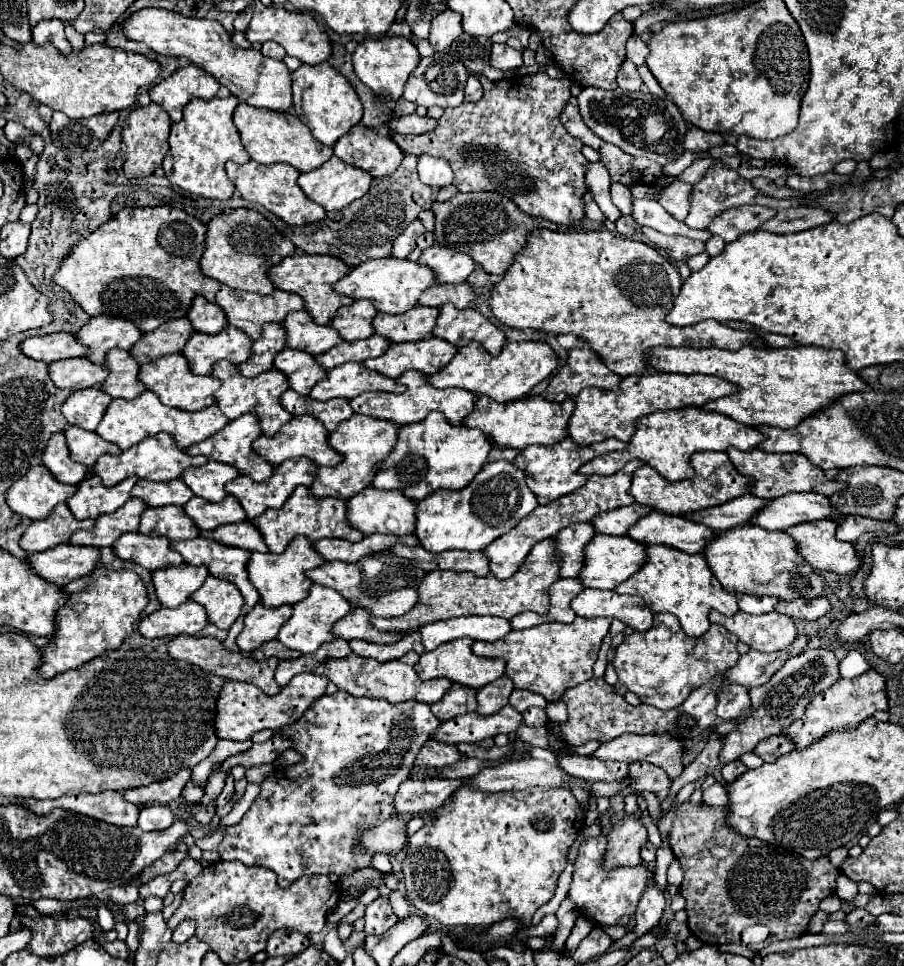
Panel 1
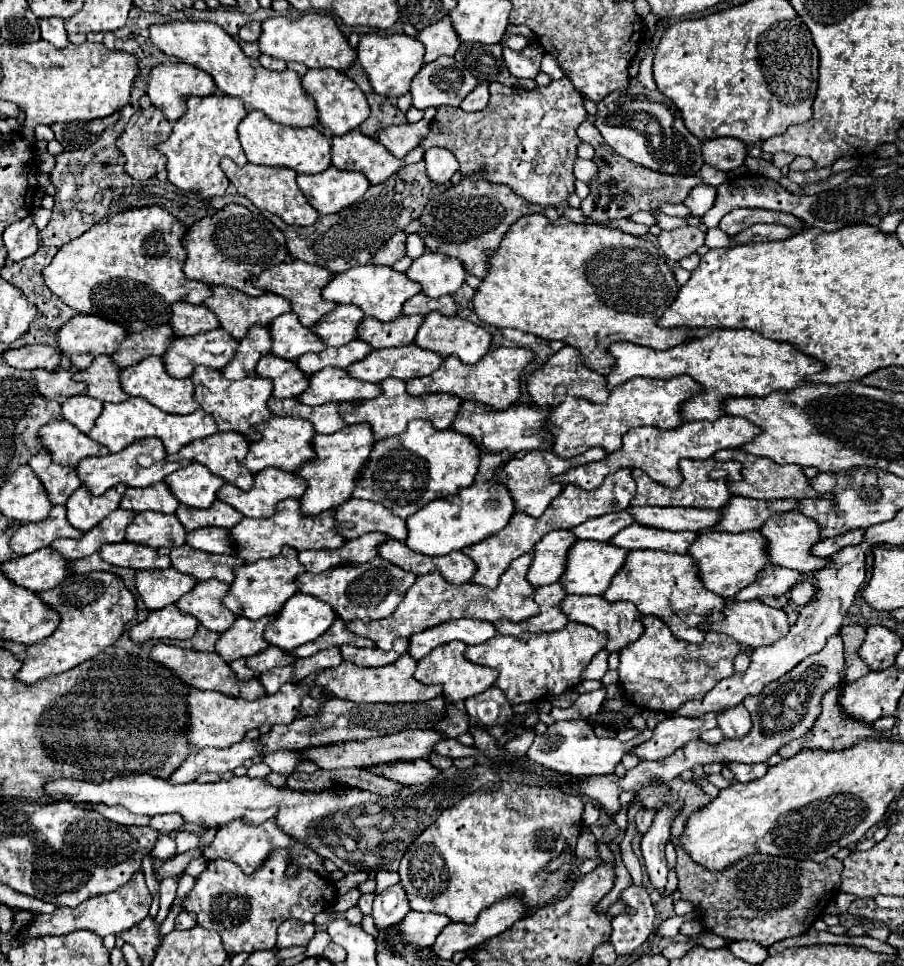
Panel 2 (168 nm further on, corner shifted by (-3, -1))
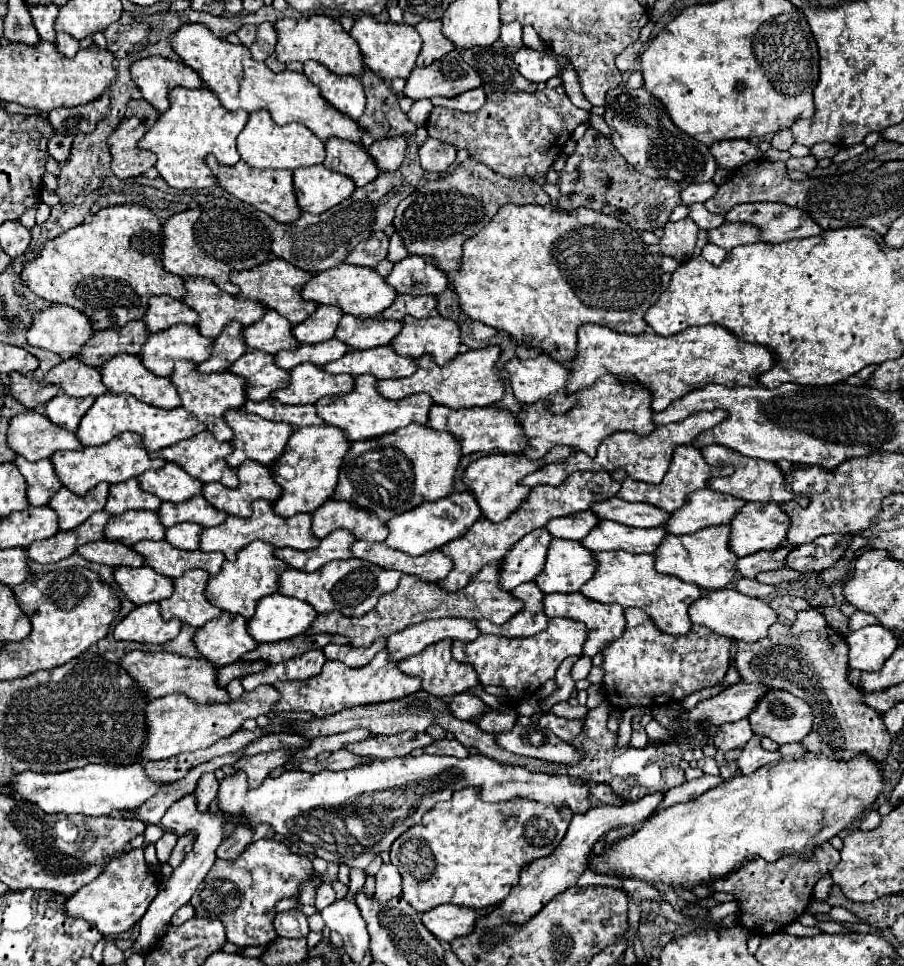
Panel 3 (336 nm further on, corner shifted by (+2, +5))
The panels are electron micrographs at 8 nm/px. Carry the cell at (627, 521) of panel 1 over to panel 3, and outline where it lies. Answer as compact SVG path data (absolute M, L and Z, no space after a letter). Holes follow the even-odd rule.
M590 510L586 512L576 512L566 518L554 518L546 524L546 530L554 538L564 538L564 540L582 540L596 524L598 516L594 516Z

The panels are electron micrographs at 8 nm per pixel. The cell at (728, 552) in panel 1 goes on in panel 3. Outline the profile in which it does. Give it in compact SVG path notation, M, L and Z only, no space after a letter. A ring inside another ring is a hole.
M710 526L694 534L682 536L668 534L666 540L662 540L662 544L658 546L658 552L654 552L656 558L654 568L660 574L678 576L680 580L692 582L704 590L726 588L726 584L730 584L736 578L736 562L738 562L736 554L728 548L728 536L730 536L728 526Z

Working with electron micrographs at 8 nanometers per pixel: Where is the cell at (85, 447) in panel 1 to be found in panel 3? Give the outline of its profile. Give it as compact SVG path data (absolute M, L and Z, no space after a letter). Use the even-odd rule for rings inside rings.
M22 412L10 418L8 440L14 454L24 456L30 462L50 458L58 450L82 450L84 446L74 432L54 426L40 412Z

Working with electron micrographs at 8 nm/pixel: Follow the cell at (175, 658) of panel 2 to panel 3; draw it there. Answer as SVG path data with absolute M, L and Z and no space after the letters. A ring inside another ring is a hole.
M128 652L124 654L118 664L130 672L130 678L136 682L136 688L146 698L162 698L168 694L184 694L190 700L198 700L200 704L212 702L230 702L228 692L216 686L216 668L204 658L184 658L170 652Z

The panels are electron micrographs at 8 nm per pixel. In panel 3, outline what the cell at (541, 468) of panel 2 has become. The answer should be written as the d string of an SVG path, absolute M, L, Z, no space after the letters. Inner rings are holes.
M554 448L550 452L546 452L544 458L540 460L528 460L520 454L490 454L490 456L482 456L478 460L474 460L464 476L462 476L462 482L468 486L468 490L472 490L474 498L478 498L478 504L482 508L482 516L488 518L490 522L500 522L500 520L506 520L506 516L510 516L520 504L522 500L528 496L530 488L526 486L520 486L518 482L532 474L534 470L546 466L546 464L552 464L552 462L562 462L566 460L574 450L572 448Z

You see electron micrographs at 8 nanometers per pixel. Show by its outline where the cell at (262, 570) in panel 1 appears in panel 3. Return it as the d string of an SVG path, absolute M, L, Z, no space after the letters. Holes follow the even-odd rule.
M252 542L242 552L238 552L234 562L224 562L222 570L206 584L206 598L210 604L220 608L222 612L228 612L232 616L244 616L250 620L254 616L256 602L262 596L274 594L278 590L278 576L286 570L286 564L274 556L274 548L264 542Z

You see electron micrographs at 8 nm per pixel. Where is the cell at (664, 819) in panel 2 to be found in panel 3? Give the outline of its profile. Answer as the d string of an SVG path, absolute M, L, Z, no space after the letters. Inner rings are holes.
M704 774L702 778L696 778L696 780L690 780L690 782L684 782L682 786L676 786L672 790L666 792L666 798L662 800L660 808L668 808L668 806L674 806L678 802L684 802L684 800L692 800L692 798L698 798L700 794L704 794L706 790L710 788L716 788L724 782L722 776L708 776Z

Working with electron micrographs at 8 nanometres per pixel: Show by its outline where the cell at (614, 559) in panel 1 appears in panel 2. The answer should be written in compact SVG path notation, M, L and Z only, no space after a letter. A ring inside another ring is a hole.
M577 540L575 546L569 550L567 556L567 570L561 576L561 584L565 586L567 594L603 594L615 574L621 570L625 556L629 550L613 546L609 542L595 542L595 540Z

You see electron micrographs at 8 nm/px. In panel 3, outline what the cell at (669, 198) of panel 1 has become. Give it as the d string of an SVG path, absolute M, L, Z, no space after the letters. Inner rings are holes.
M704 182L704 184L690 184L682 190L682 204L690 206L696 202L706 202L708 198L712 198L716 194L716 184L714 182Z

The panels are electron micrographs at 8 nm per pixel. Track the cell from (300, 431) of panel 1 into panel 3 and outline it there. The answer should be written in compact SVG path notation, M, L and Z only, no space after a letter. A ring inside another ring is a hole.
M244 408L226 412L226 424L230 424L230 428L234 432L234 440L230 440L234 452L230 456L226 456L226 462L230 468L238 468L244 460L256 460L256 462L262 462L264 466L272 466L272 462L284 452L284 446L294 432L294 428L290 424L268 422L260 416L248 414Z

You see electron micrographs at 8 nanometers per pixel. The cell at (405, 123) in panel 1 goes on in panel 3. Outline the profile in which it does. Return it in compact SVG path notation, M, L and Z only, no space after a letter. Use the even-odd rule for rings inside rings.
M388 138L374 142L366 152L374 158L376 166L380 172L394 172L404 160L404 150L406 150L406 140L404 138Z

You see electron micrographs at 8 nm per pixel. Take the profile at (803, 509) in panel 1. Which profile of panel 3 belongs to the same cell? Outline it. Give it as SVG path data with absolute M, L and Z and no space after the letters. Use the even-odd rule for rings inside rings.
M704 488L702 492L692 492L690 500L670 514L670 520L664 528L670 534L692 534L706 526L730 524L734 514L744 506L744 500L738 500L730 494L720 494Z

